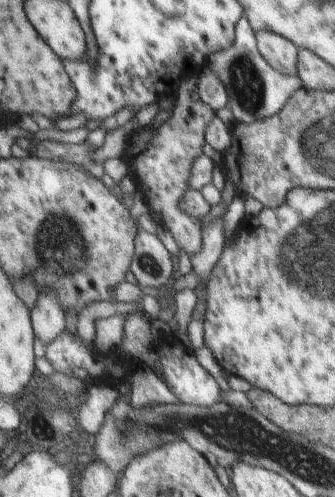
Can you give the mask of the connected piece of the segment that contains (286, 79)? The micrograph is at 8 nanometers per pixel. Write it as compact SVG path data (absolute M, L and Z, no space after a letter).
M241 16L240 20L234 24L232 46L217 55L217 58L213 60L213 66L218 69L216 74L225 88L227 104L230 106L234 122L245 125L277 113L290 95L301 87L298 77L276 72L260 56L254 31L246 16Z

